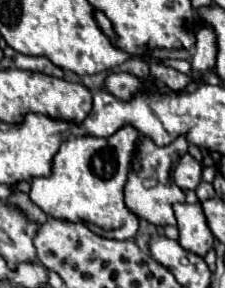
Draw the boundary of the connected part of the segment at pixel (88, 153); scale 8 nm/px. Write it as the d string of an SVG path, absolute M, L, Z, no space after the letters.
M123 125L123 129L111 137L67 137L53 157L51 175L31 179L31 201L49 217L95 225L101 231L123 229L133 237L139 219L123 203L123 185L131 169L137 141L139 131L131 129L131 125Z

